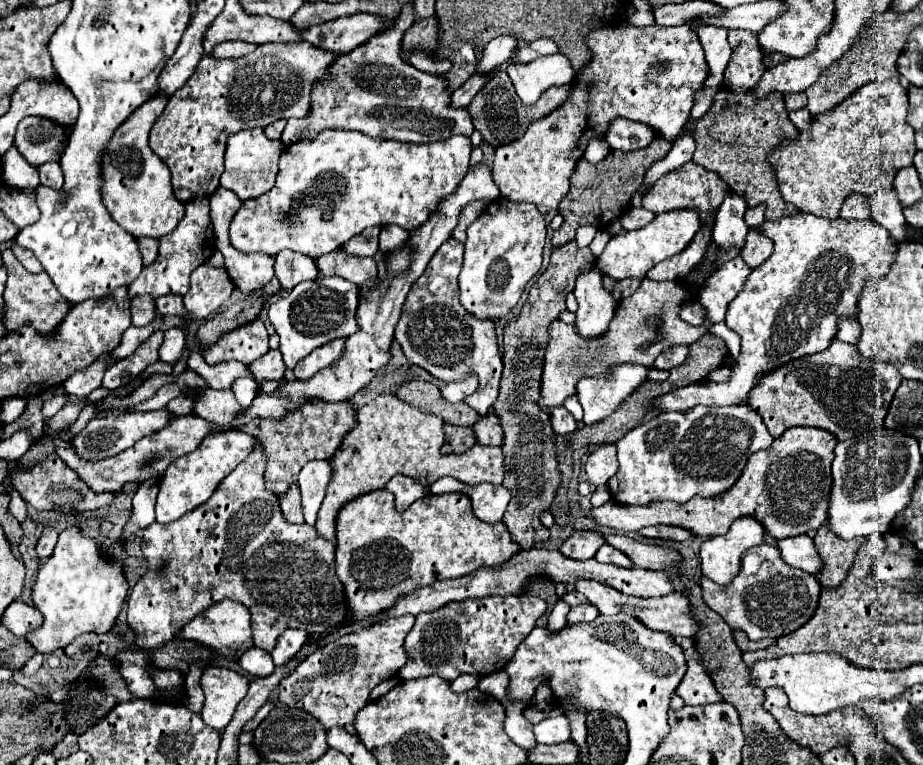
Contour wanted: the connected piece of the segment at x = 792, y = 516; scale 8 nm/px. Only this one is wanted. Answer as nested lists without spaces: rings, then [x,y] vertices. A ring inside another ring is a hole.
[[[790,427],[782,437],[774,439],[770,449],[758,451],[748,459],[742,477],[734,489],[724,495],[714,499],[694,497],[684,505],[674,501],[652,501],[650,505],[618,505],[616,501],[608,501],[606,505],[592,507],[590,517],[596,525],[612,527],[620,533],[636,533],[648,525],[674,525],[690,531],[694,537],[706,539],[726,533],[734,519],[750,515],[758,519],[774,539],[802,535],[826,523],[832,485],[830,463],[836,443],[836,437],[824,429]]]

